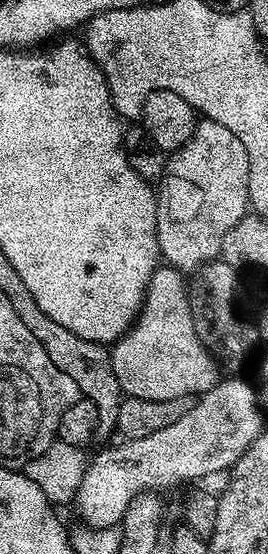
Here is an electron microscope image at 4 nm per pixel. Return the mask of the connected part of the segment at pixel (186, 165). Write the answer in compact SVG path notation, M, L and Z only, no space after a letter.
M200 120L186 143L170 154L163 178L157 182L157 243L162 260L184 275L194 274L207 261L214 261L223 252L225 235L249 213L249 155L245 143L221 127L221 123Z

